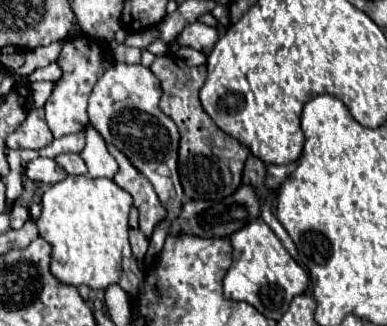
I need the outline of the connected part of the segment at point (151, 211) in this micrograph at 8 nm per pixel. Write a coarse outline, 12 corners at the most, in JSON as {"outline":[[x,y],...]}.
{"outline":[[116,146],[118,162],[112,178],[130,192],[140,214],[140,230],[150,240],[166,218],[152,184]]}

